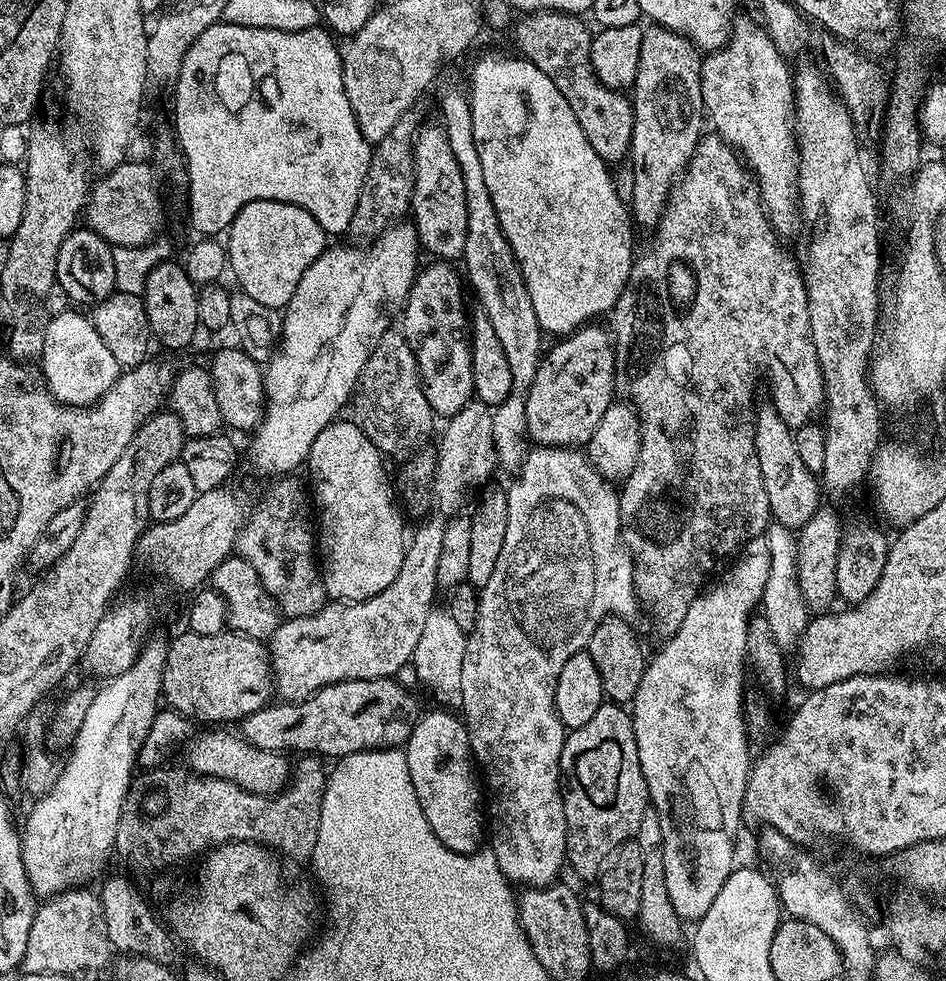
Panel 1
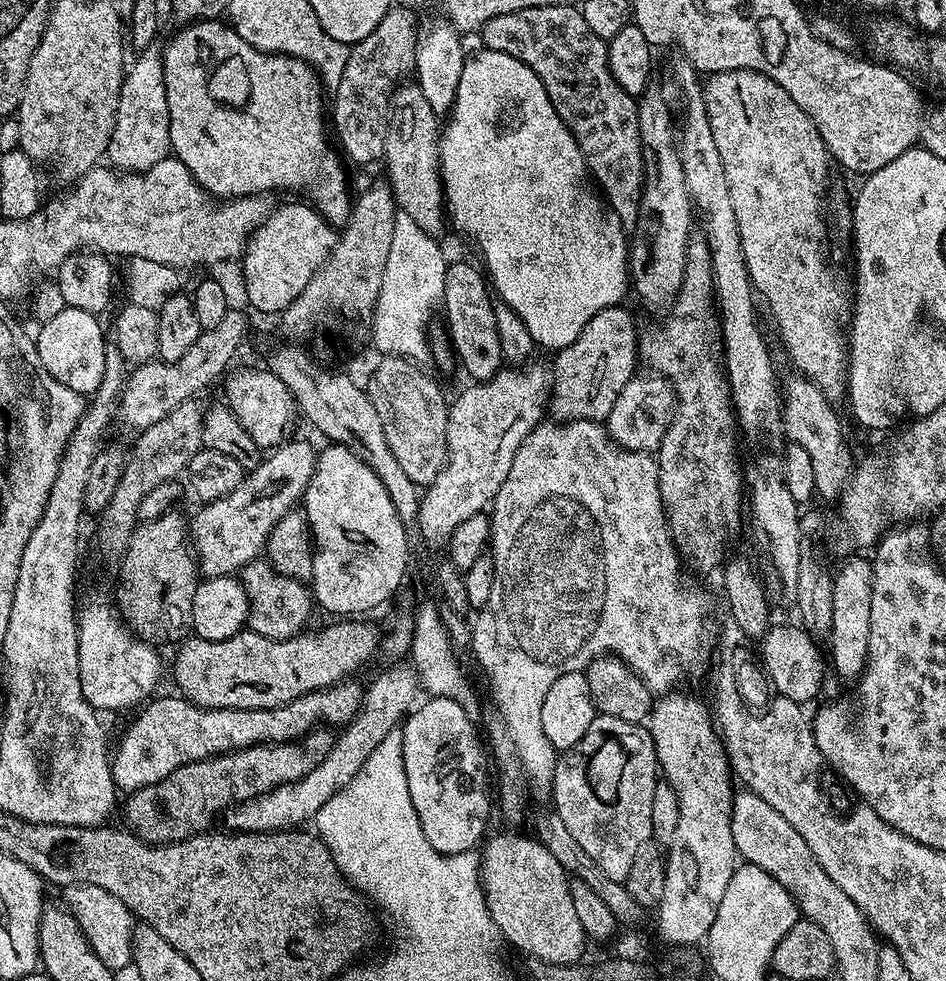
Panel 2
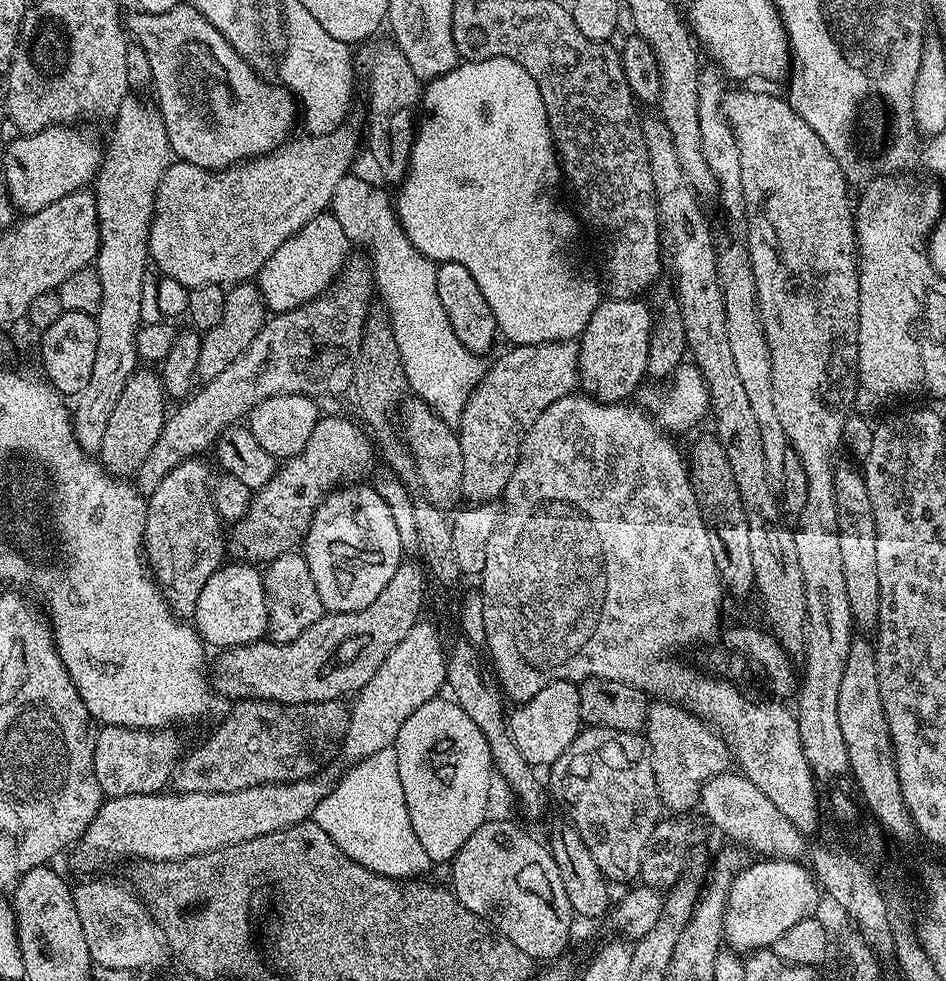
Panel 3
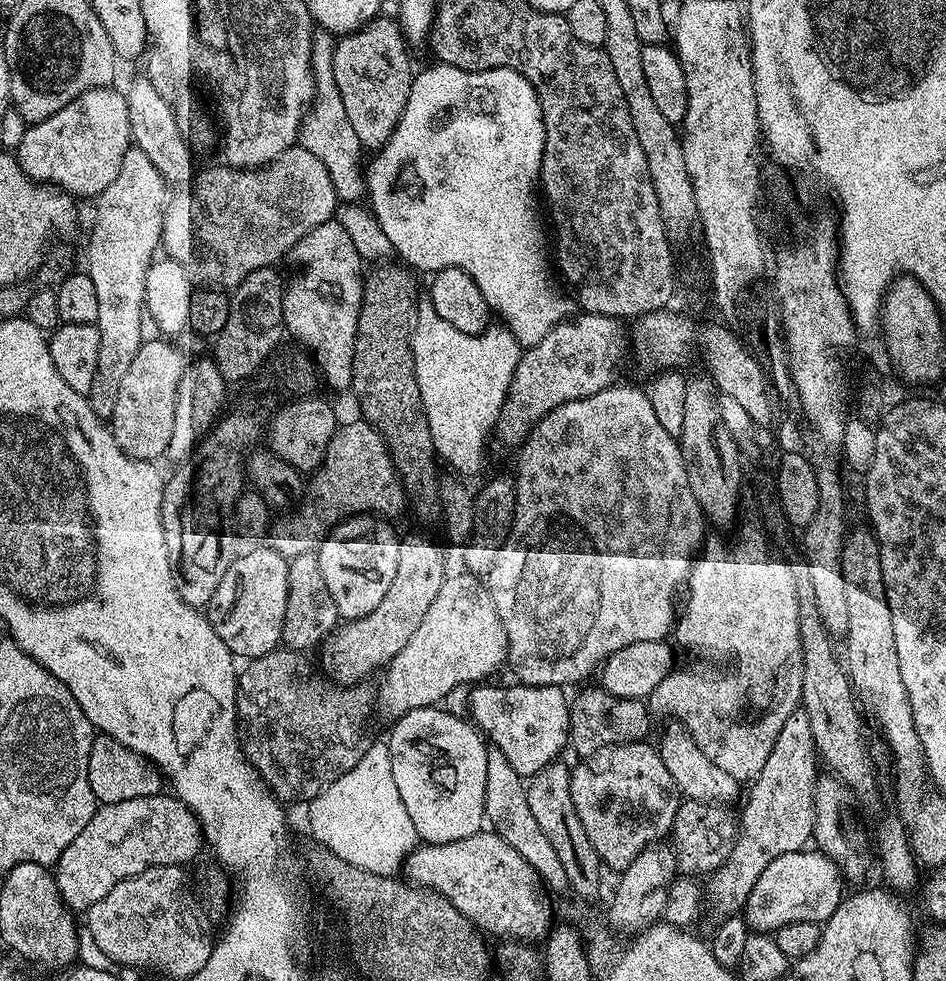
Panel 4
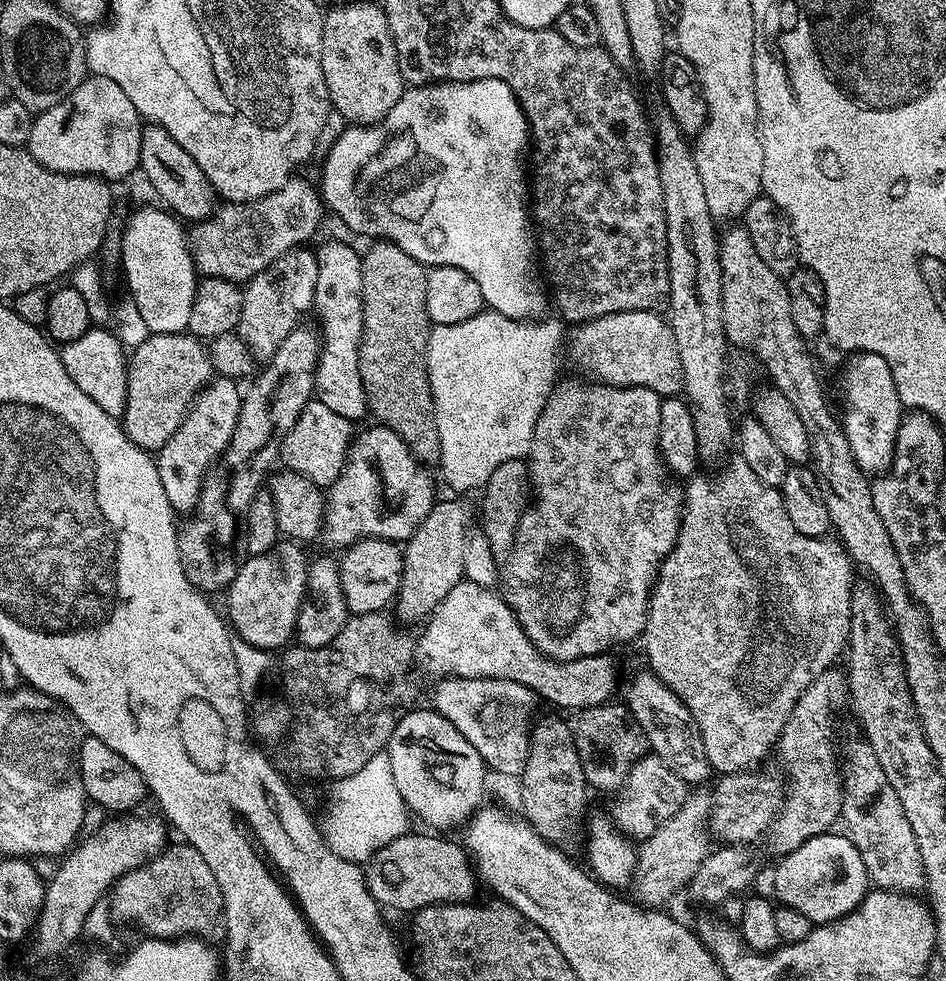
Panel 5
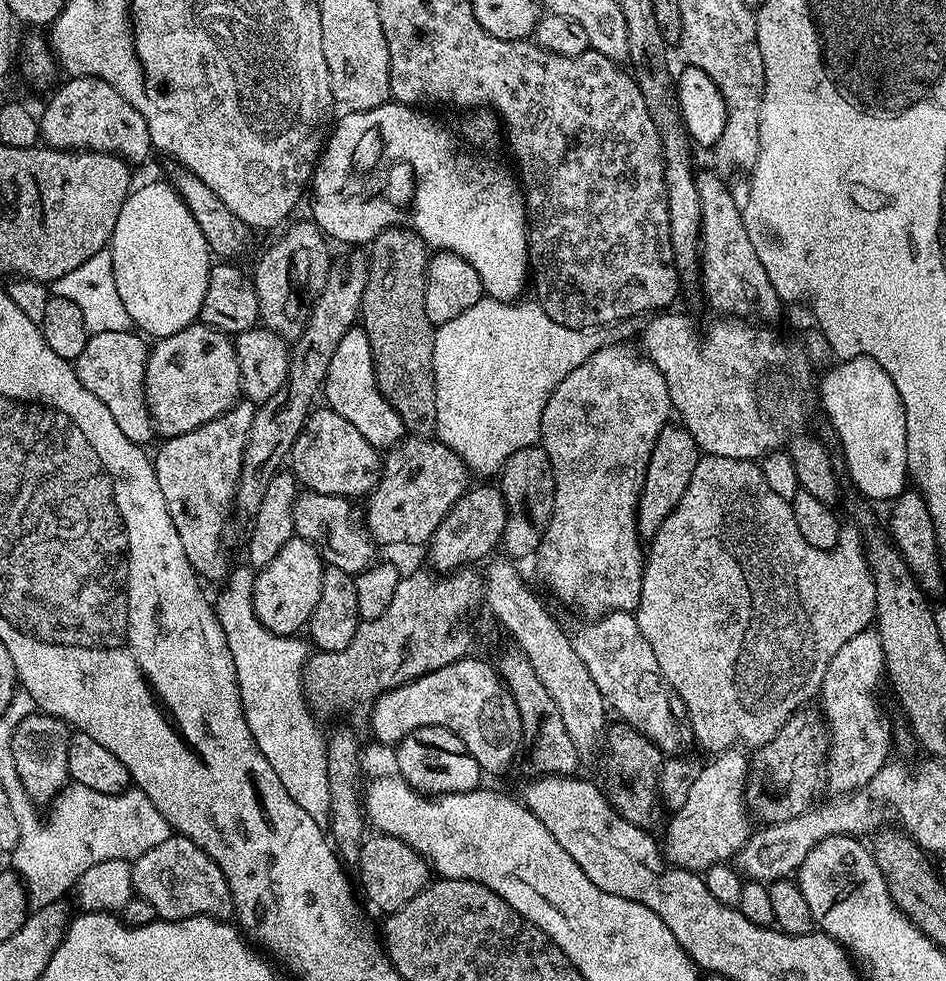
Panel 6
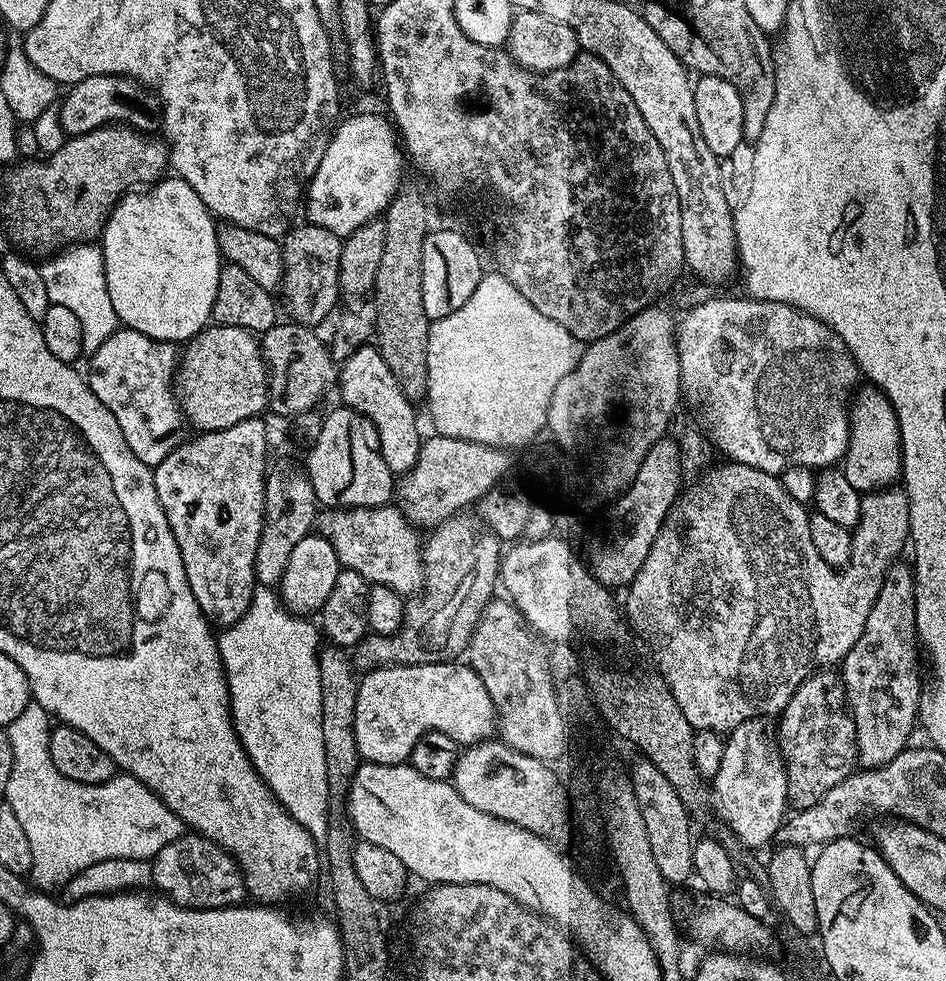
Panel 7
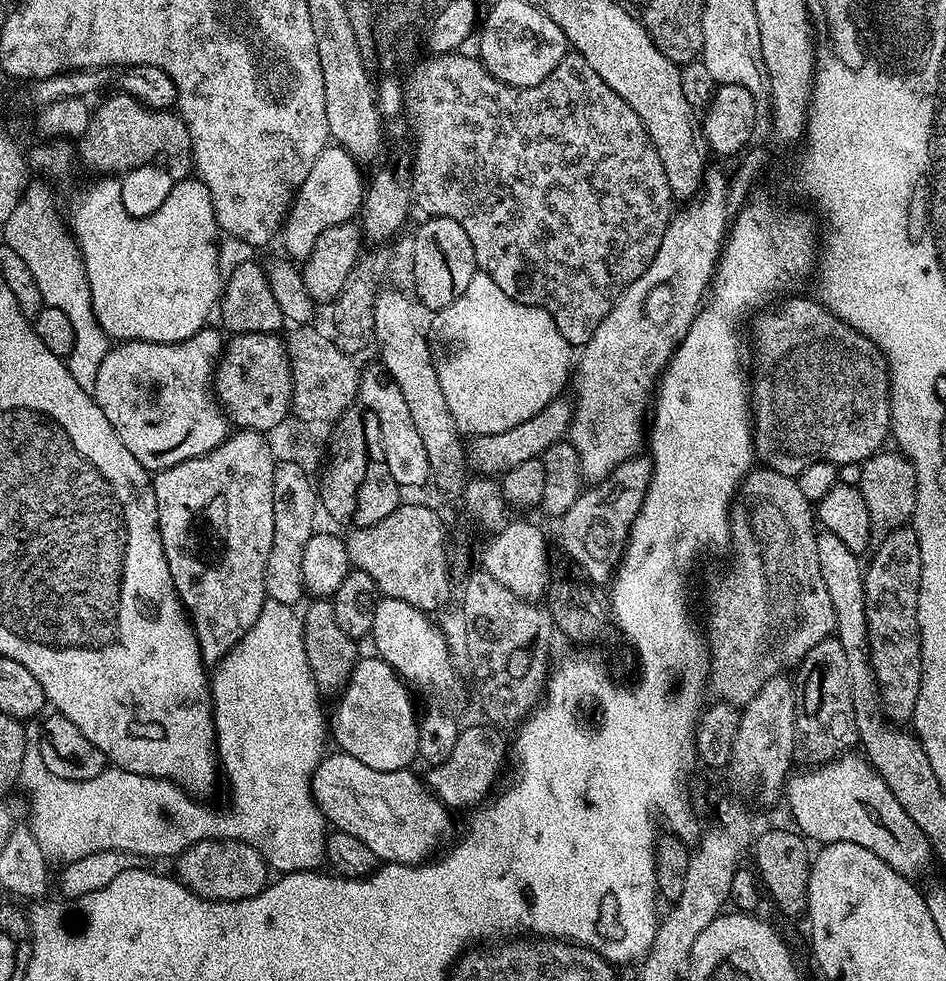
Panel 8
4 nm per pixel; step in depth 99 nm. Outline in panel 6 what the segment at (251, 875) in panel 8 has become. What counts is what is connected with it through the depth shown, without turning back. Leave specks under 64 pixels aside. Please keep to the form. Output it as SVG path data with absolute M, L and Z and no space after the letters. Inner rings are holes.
M173 834L170 838L166 838L166 842L154 846L154 850L146 850L146 854L142 854L134 861L132 874L135 895L139 898L141 896L156 911L155 915L159 919L185 920L195 916L215 916L218 920L228 920L233 915L230 886L222 870L218 870L215 862L199 846L190 842L190 838Z

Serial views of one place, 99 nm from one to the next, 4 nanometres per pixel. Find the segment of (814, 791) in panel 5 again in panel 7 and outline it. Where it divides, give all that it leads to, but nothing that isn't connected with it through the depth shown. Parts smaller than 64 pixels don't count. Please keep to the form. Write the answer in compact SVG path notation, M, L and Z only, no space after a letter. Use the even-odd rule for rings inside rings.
M897 562L890 565L884 573L882 590L878 590L878 598L874 598L874 606L862 630L862 638L854 642L842 661L844 690L856 723L856 755L864 768L881 768L888 764L899 752L909 747L911 740L908 739L915 728L917 731L922 691L920 692L920 656L916 653L916 648L918 649L916 577L911 563Z

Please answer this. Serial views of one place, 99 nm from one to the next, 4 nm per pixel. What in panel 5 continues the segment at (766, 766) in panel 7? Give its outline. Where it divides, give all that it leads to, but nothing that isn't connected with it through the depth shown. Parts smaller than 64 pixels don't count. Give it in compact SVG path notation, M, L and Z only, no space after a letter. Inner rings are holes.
M704 790L689 791L678 814L674 814L670 822L658 826L658 830L639 845L634 877L635 903L646 908L663 909L664 903L675 892L683 893L689 887L694 874L710 853L708 815L712 812L712 796L700 791Z

